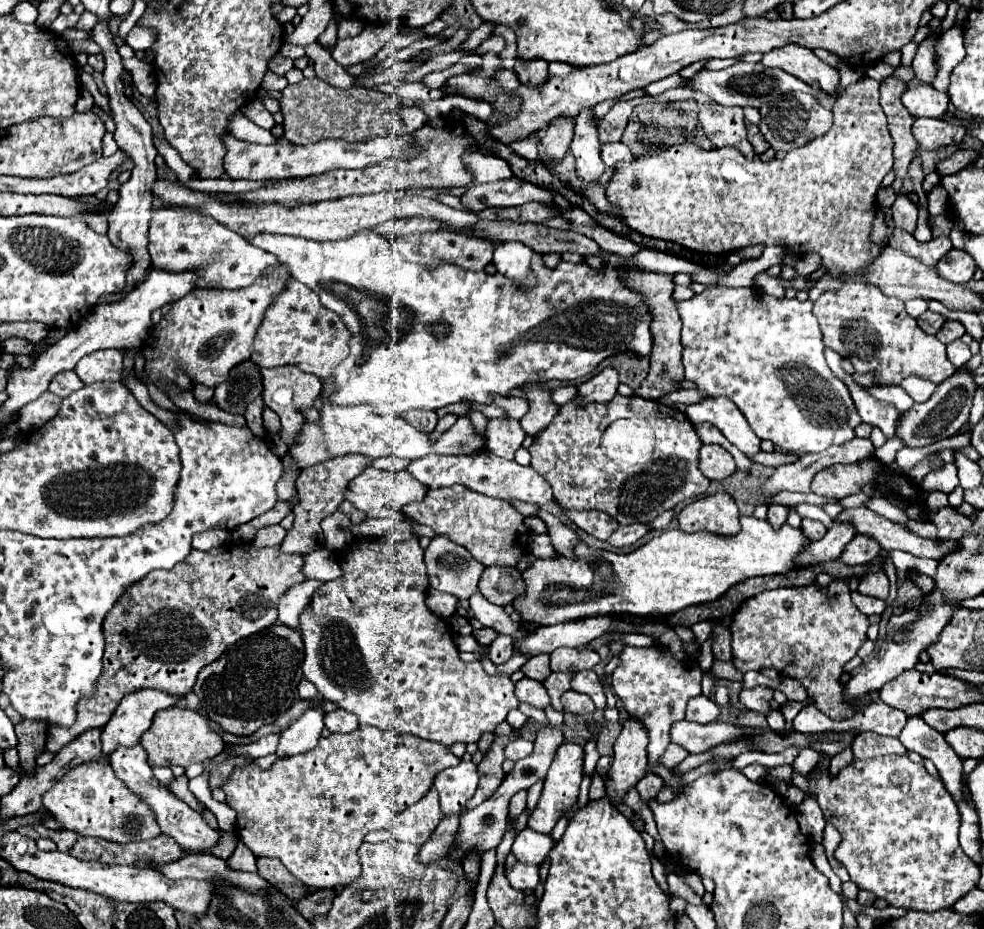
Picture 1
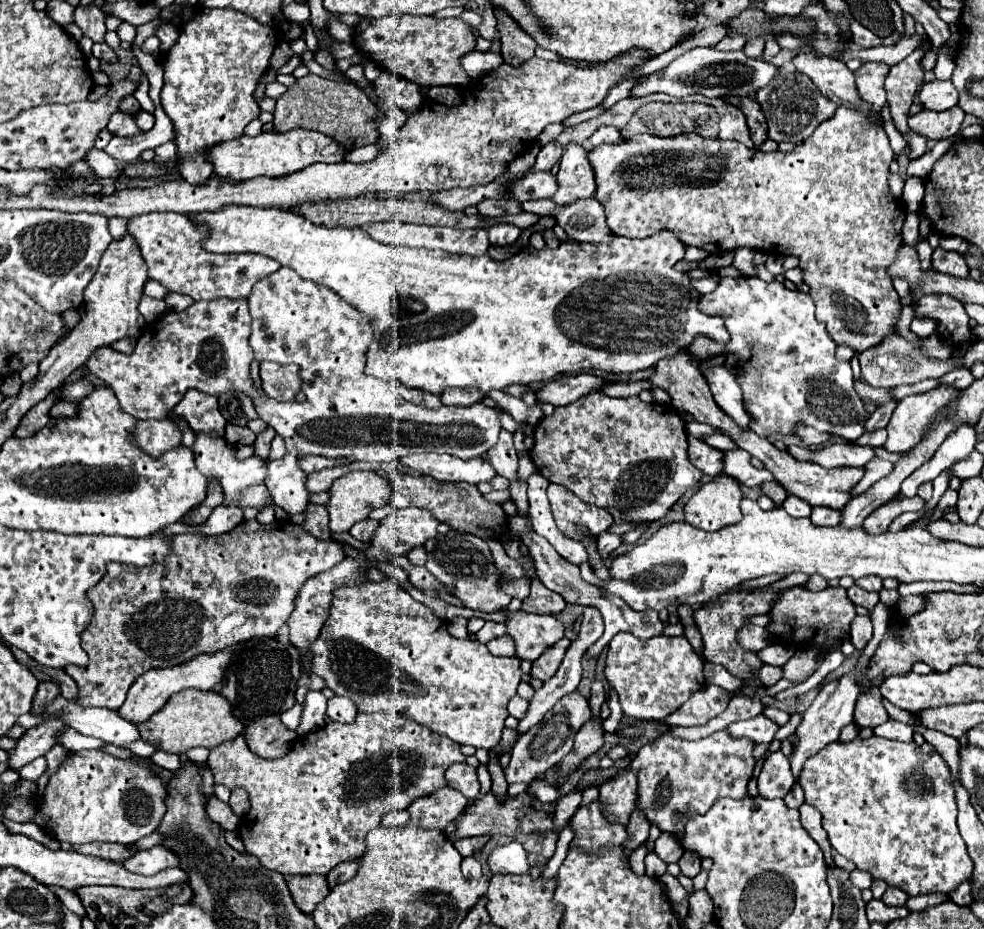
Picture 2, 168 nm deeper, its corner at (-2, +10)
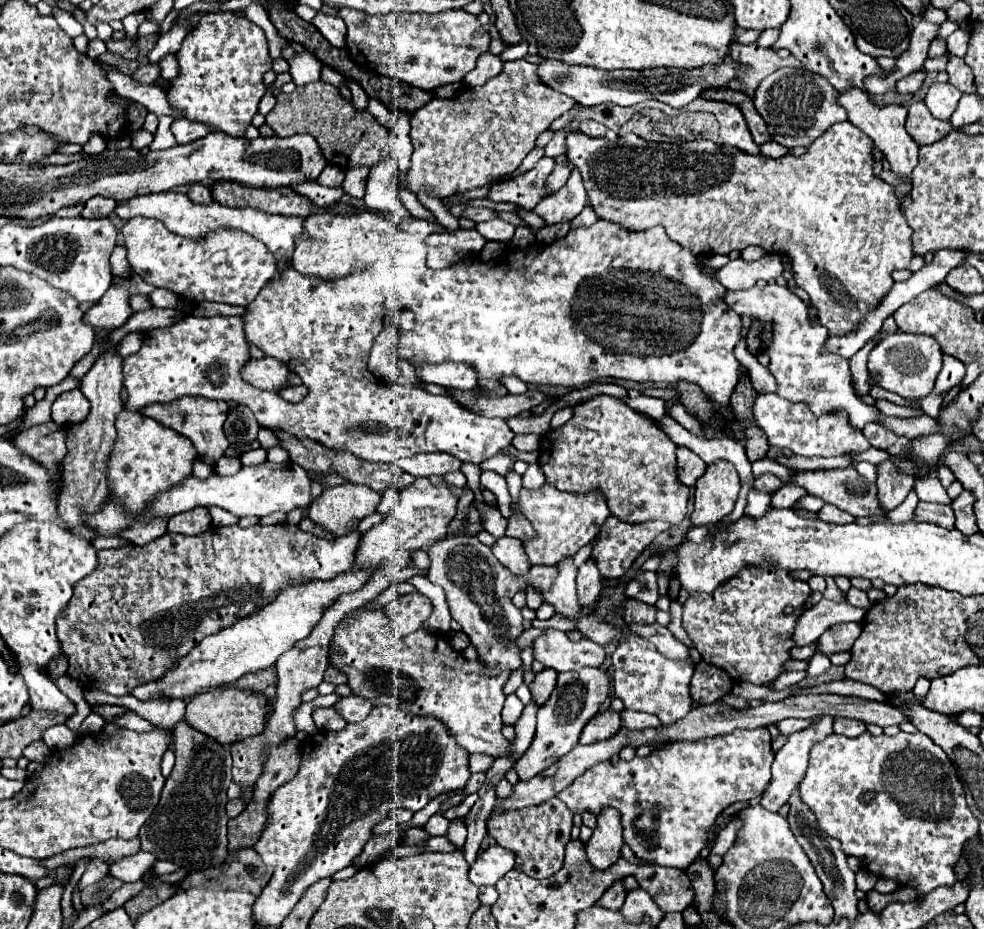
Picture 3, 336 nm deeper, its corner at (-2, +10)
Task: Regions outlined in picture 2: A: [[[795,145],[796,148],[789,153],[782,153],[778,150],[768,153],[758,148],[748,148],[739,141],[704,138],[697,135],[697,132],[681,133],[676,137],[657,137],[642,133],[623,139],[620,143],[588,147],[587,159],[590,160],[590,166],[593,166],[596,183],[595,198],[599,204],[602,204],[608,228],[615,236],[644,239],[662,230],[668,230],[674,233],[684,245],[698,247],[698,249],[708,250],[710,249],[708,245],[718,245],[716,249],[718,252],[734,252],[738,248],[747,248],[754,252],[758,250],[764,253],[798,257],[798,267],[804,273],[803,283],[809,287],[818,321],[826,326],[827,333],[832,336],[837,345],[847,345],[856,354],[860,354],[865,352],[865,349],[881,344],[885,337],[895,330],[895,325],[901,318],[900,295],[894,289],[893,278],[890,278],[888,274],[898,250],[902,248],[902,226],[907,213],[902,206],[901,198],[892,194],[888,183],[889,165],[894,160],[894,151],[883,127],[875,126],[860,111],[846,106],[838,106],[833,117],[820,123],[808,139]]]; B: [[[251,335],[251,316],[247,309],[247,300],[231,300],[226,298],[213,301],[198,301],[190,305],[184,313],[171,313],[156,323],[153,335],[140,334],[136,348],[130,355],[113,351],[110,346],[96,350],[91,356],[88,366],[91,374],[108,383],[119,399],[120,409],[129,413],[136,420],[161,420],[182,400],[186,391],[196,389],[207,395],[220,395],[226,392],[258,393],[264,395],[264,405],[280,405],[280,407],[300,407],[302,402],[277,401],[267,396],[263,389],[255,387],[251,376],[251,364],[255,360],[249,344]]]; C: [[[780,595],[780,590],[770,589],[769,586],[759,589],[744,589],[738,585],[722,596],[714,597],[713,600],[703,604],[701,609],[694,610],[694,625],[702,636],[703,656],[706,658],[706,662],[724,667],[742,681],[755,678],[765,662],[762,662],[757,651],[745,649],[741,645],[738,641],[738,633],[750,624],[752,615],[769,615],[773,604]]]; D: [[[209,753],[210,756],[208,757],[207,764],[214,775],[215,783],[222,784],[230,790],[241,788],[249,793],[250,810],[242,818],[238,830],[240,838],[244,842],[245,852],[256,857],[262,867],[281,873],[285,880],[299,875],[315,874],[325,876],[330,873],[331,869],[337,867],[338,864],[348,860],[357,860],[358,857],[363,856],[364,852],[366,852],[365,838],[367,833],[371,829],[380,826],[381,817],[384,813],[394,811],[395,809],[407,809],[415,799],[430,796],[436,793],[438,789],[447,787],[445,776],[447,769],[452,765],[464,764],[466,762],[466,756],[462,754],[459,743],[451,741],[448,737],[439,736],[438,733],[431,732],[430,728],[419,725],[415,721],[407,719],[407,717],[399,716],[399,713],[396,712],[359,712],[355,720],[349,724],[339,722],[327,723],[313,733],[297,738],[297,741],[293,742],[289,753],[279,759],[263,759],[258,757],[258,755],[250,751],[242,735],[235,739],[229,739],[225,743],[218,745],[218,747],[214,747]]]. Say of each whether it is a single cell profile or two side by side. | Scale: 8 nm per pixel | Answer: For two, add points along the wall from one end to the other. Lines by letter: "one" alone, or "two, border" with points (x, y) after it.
A: one
B: one
C: one
D: one

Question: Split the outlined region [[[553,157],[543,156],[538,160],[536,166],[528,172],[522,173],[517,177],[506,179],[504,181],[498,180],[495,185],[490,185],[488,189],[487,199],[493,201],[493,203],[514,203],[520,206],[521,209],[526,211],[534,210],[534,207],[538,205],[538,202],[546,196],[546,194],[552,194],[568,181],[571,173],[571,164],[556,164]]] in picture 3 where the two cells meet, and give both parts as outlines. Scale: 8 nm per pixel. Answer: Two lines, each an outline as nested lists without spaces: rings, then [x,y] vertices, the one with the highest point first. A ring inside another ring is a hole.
[[[543,156],[530,171],[509,180],[498,180],[497,184],[490,185],[487,199],[497,204],[514,203],[526,211],[534,210],[547,194],[546,178],[557,165],[554,161],[553,157]]]
[[[557,164],[554,167],[554,170],[550,172],[548,178],[546,178],[546,192],[547,194],[552,194],[558,189],[561,189],[562,186],[568,181],[571,173],[571,164]]]

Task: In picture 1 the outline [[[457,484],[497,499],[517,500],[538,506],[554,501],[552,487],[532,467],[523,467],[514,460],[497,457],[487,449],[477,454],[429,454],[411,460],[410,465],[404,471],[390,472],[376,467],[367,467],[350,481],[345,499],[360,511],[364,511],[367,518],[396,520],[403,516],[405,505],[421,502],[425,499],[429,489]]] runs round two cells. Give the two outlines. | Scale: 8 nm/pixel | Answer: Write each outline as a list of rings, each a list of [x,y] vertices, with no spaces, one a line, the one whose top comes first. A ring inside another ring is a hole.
[[[487,449],[477,454],[429,454],[411,460],[410,465],[405,470],[414,475],[428,489],[460,484],[468,490],[478,491],[478,493],[497,499],[517,500],[538,506],[554,501],[552,487],[532,467],[523,467],[514,460],[497,457]]]
[[[367,467],[360,475],[350,481],[345,499],[354,507],[364,511],[367,518],[392,518],[403,516],[405,505],[421,502],[428,494],[428,487],[421,484],[409,471],[384,471],[376,467]]]

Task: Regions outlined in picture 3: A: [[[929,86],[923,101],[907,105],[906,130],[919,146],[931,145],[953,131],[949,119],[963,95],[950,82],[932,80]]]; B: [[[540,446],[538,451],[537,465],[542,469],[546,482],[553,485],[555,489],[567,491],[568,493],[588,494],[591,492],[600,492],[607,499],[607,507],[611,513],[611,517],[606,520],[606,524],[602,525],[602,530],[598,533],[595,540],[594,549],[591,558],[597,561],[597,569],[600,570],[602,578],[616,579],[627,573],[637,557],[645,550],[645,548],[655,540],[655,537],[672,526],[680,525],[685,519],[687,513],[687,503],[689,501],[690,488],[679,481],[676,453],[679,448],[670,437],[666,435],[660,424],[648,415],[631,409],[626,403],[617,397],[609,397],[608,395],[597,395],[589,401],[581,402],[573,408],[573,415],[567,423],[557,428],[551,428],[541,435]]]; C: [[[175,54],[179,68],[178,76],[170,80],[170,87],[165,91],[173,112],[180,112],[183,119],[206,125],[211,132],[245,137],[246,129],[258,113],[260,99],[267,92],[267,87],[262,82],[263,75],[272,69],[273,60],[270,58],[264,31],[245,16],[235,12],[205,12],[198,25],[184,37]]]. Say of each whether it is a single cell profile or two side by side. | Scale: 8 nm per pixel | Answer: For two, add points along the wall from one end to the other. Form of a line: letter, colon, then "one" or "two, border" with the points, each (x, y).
A: two, border (923, 101), (925, 106), (936, 117), (948, 120)
B: two, border (611, 515), (613, 514), (625, 522), (663, 520), (671, 524)
C: one

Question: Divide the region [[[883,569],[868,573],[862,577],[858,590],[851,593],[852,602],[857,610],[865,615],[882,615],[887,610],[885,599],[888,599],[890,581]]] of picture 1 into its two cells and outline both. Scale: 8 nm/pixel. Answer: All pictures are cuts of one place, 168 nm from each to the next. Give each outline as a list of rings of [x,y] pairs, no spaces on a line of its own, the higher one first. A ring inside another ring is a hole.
[[[883,569],[875,573],[868,573],[866,577],[862,577],[858,585],[860,594],[877,597],[877,599],[888,599],[890,591],[890,581]]]
[[[858,590],[851,593],[852,602],[856,605],[857,610],[862,611],[865,615],[882,615],[887,610],[886,601],[860,594]]]

